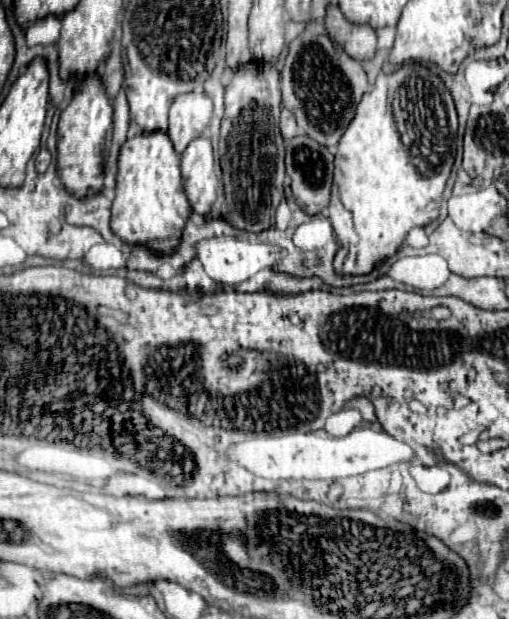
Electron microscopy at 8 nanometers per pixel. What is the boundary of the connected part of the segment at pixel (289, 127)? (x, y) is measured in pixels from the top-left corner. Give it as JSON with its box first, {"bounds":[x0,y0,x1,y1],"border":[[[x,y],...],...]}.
{"bounds":[279,109,297,141],"border":[[[287,109],[281,111],[281,121],[279,121],[279,127],[281,127],[281,135],[285,141],[293,139],[297,135],[297,123],[295,123],[295,117],[293,113],[289,113]]]}

